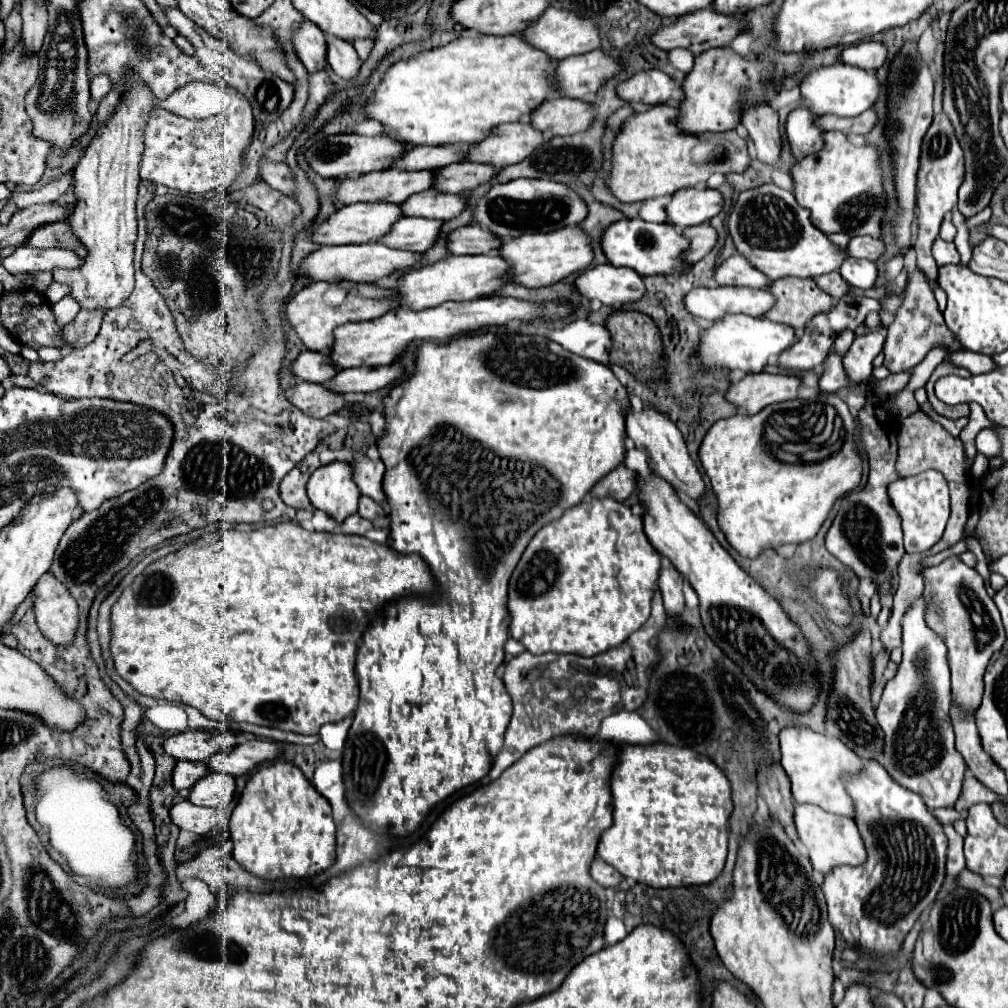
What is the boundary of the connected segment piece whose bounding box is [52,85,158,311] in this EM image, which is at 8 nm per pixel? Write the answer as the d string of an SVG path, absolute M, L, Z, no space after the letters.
M132 87L124 101L118 103L116 111L110 115L108 123L100 127L98 137L84 151L76 171L76 209L68 219L74 235L88 249L84 267L74 271L54 269L54 279L68 283L72 287L72 297L80 303L82 309L114 309L118 307L128 293L134 289L134 243L138 235L136 221L136 191L138 191L138 163L142 159L142 137L144 123L150 109L158 105L152 99L152 93L144 87Z

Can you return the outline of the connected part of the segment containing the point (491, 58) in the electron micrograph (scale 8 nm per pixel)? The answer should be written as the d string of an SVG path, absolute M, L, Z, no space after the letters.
M466 29L458 39L450 41L432 51L424 51L410 61L394 63L384 75L382 83L368 99L366 113L368 117L380 121L384 127L394 129L394 139L410 145L446 145L446 143L478 143L486 139L494 127L510 121L522 121L536 111L542 101L556 95L552 91L552 83L548 83L548 75L552 75L552 67L558 61L548 59L544 51L532 47L524 35L485 35L475 30Z

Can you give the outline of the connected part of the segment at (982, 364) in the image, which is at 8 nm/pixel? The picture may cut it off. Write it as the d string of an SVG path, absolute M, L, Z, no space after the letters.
M956 351L948 355L948 361L952 361L958 367L968 369L972 375L980 375L986 371L996 369L998 365L992 361L992 357L982 355L982 353L974 353L974 351Z

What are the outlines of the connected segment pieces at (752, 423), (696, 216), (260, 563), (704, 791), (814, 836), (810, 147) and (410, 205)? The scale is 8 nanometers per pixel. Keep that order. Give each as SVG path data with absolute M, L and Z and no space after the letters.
M822 393L814 401L794 399L774 403L756 415L736 413L728 419L720 419L706 433L698 455L718 497L718 523L730 545L742 557L758 557L766 547L812 539L826 521L836 499L856 489L862 479L856 421L848 405L834 393Z
M680 189L666 207L668 223L680 227L700 225L716 217L724 207L724 197L718 189Z
M286 521L278 525L266 525L262 529L240 533L236 529L218 531L202 535L198 541L186 545L184 549L166 555L164 559L152 563L142 575L134 579L134 583L120 595L118 603L112 607L112 657L116 663L116 671L142 695L150 695L156 699L166 699L174 703L184 703L196 707L202 715L212 721L246 721L254 725L278 727L282 731L316 735L322 725L336 723L344 717L354 715L358 705L358 677L356 677L356 653L362 641L362 635L368 623L374 619L374 613L380 613L382 607L394 599L420 595L430 597L436 593L434 575L424 563L424 559L416 553L404 555L394 551L390 545L374 543L366 537L346 535L346 533L320 533L306 531L304 527Z
M668 743L624 745L612 773L614 825L602 833L598 857L636 883L654 889L708 885L724 869L728 855L728 817L734 809L728 777L706 757L692 749Z
M796 805L794 821L796 821L798 837L804 843L804 847L808 849L810 861L816 871L826 875L828 871L832 871L832 867L838 867L838 865L858 867L860 863L864 863L866 847L864 847L864 841L858 833L854 819L832 815L832 813L822 811L820 807L812 807L812 805Z
M798 107L788 115L786 135L796 159L812 155L820 151L820 147L824 147L824 133L820 133L814 125L816 119L818 115L812 115L812 111L808 111L806 107Z
M428 189L412 195L400 205L406 217L426 217L426 219L454 219L464 209L468 209L468 197L464 195L444 195L436 189Z

